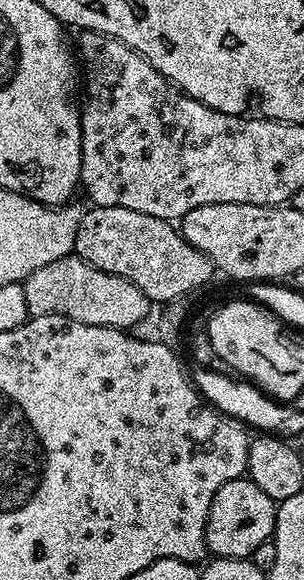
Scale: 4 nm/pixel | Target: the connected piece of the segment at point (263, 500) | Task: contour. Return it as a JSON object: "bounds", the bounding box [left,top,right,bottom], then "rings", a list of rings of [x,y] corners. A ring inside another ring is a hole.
{"bounds":[205,481,277,559],"rings":[[[236,481],[221,485],[217,497],[213,497],[211,515],[205,529],[210,554],[228,559],[250,557],[257,545],[268,542],[274,536],[276,510],[277,503],[264,490],[258,489],[255,483]]]}

